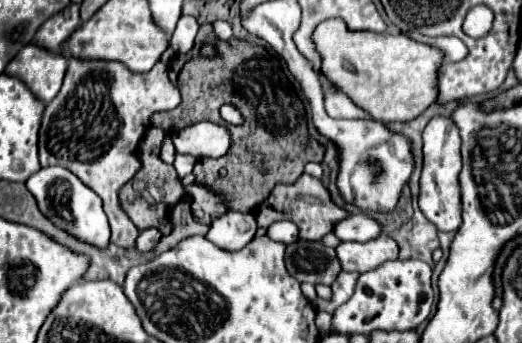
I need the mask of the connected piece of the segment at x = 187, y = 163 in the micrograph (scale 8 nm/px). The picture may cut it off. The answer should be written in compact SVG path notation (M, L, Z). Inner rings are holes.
M176 154L176 162L174 162L174 166L176 166L178 178L182 180L184 176L192 174L194 164L196 164L196 158L192 158L192 156L184 156L184 154Z

